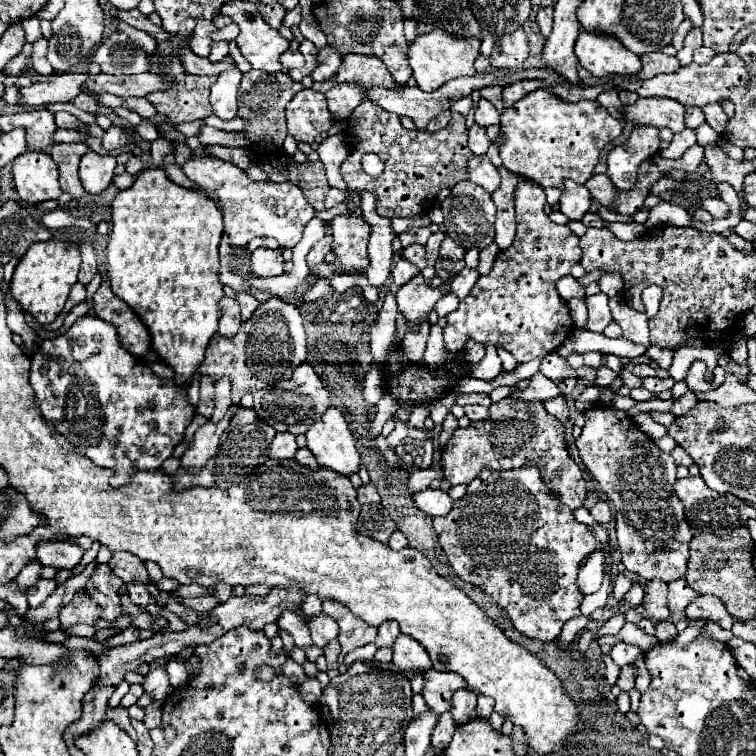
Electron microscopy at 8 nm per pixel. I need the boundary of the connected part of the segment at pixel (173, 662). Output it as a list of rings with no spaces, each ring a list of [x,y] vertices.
[[[171,656],[169,662],[167,662],[167,666],[165,666],[165,670],[169,674],[169,680],[171,680],[171,684],[175,688],[181,688],[187,682],[187,678],[189,678],[189,674],[187,674],[187,670],[185,670],[183,664],[185,664],[185,660]]]

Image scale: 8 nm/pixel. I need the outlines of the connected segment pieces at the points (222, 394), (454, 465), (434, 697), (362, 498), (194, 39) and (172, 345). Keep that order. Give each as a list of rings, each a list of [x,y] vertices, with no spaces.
[[[223,378],[215,384],[215,412],[209,418],[209,422],[221,420],[221,416],[225,416],[229,406],[231,406],[231,384],[227,378]]]
[[[503,398],[501,402],[491,404],[487,420],[457,428],[441,452],[443,474],[449,484],[469,484],[483,470],[511,470],[531,462],[537,464],[549,490],[571,510],[581,508],[587,498],[583,472],[567,452],[563,424],[555,416],[549,416],[539,400],[527,402],[521,398]]]
[[[437,670],[425,672],[423,698],[425,698],[427,706],[431,708],[431,712],[437,712],[437,714],[449,712],[453,692],[457,692],[461,688],[467,688],[467,684],[455,672],[437,672]]]
[[[363,484],[359,490],[357,490],[357,500],[359,504],[371,504],[371,502],[379,502],[381,496],[377,492],[377,488],[373,484]]]
[[[199,20],[195,30],[191,32],[191,50],[197,56],[209,56],[213,40],[211,40],[211,32],[215,32],[217,26],[213,20]]]
[[[147,168],[137,174],[131,188],[121,190],[111,206],[113,230],[107,244],[105,274],[111,290],[127,302],[137,316],[145,322],[153,338],[153,350],[175,370],[177,384],[187,384],[203,362],[205,348],[217,332],[221,308],[217,302],[223,298],[223,284],[219,282],[219,242],[223,232],[221,210],[215,200],[207,198],[201,190],[189,190],[169,180],[163,168]]]

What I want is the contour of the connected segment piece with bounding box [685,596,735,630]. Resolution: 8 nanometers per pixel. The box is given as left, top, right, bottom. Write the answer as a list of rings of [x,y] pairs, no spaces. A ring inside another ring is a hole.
[[[699,596],[697,600],[693,600],[687,606],[685,614],[687,614],[689,620],[697,620],[697,618],[713,620],[713,622],[717,622],[725,630],[731,630],[733,622],[735,622],[733,616],[729,616],[725,604],[719,598],[715,598],[715,596]]]

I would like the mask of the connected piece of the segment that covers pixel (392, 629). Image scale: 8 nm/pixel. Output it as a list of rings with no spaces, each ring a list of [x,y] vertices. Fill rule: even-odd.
[[[387,620],[379,626],[379,634],[377,634],[377,640],[375,640],[375,646],[377,648],[385,648],[385,646],[393,646],[397,636],[401,634],[399,630],[399,624],[393,622],[393,620]]]

